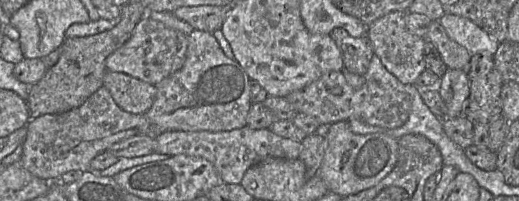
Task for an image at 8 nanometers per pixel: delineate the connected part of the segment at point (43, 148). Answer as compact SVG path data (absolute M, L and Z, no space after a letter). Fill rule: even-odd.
M104 86L79 107L31 119L26 127L27 136L20 163L30 173L48 182L59 182L59 178L71 170L88 171L94 157L121 140L136 135L151 135L146 115L124 111Z

